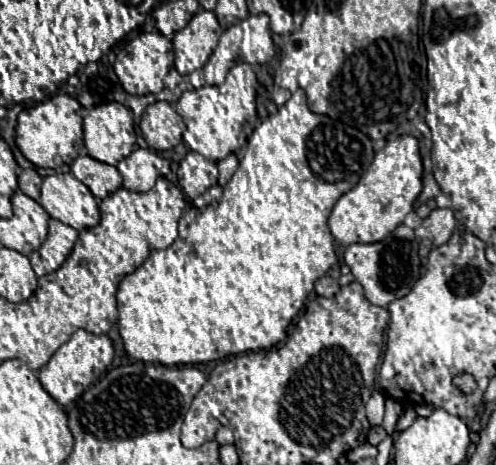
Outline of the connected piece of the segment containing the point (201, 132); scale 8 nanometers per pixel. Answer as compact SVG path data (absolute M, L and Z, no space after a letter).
M238 63L230 69L222 87L204 85L202 89L182 93L176 103L178 115L186 123L184 143L208 161L222 161L230 153L238 153L258 121L256 109L256 75L248 63Z

